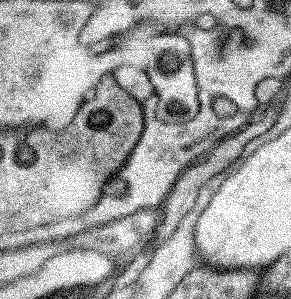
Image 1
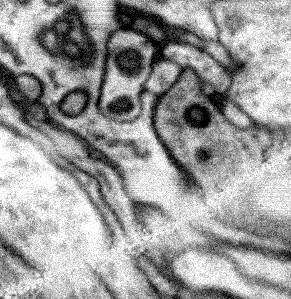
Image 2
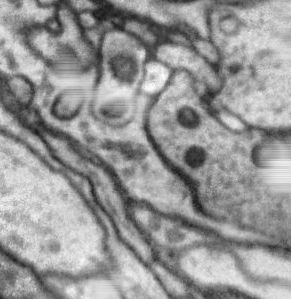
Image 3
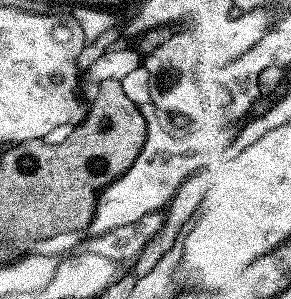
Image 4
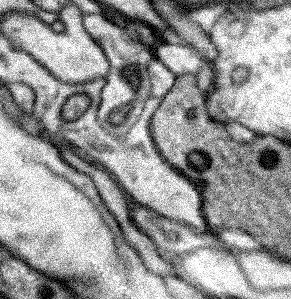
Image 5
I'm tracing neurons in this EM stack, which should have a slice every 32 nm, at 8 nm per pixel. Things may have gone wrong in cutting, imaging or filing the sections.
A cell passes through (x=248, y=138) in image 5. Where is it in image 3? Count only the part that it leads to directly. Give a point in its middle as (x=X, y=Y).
(x=229, y=121)

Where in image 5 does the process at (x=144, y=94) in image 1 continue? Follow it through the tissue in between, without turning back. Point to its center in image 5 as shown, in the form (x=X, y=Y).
(x=161, y=81)

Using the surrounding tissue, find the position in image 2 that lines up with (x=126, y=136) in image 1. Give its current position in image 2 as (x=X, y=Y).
(x=171, y=133)

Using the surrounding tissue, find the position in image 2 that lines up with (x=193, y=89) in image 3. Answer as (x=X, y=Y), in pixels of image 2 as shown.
(x=200, y=86)

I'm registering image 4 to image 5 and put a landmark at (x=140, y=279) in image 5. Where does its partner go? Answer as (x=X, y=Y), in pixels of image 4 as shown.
(x=155, y=282)

